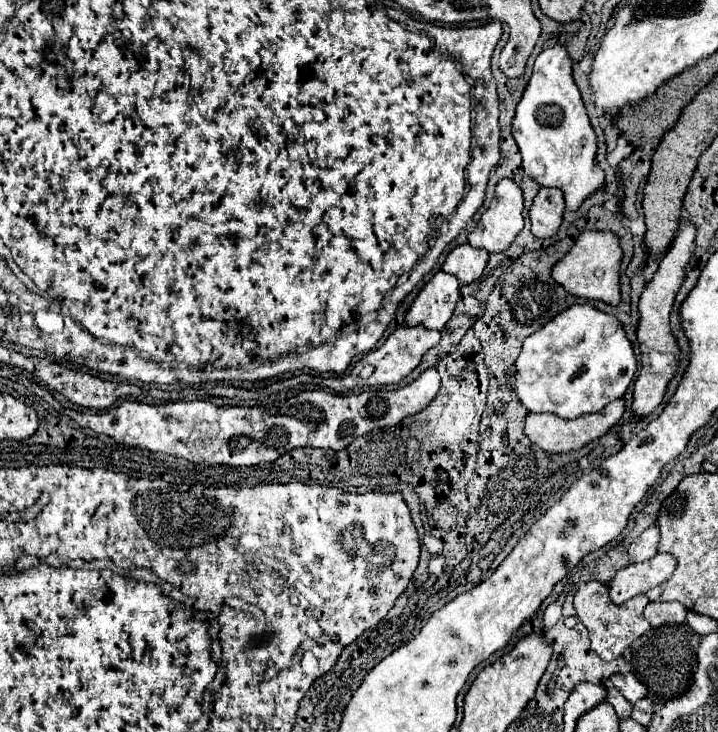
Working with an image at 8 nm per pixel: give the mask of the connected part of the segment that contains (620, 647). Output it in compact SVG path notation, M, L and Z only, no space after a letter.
M589 581L581 585L575 593L575 611L579 621L587 627L589 639L591 639L591 649L605 661L613 661L623 655L623 651L645 631L651 629L649 621L643 617L643 609L647 607L649 599L645 595L637 595L629 599L623 605L615 605L609 599L609 589L605 583L599 581Z

